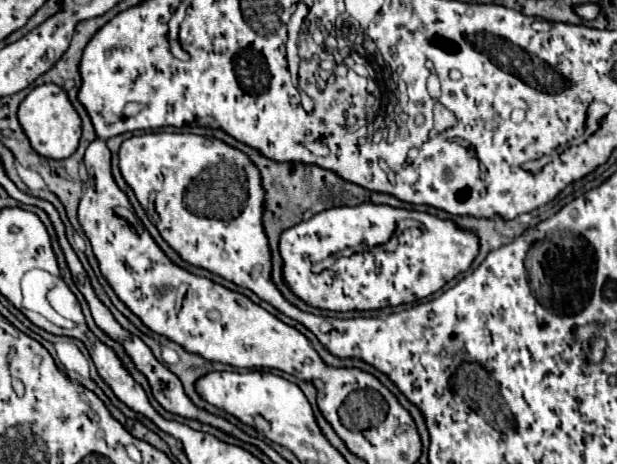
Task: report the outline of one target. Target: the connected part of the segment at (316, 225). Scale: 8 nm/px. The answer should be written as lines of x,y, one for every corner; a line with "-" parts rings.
362,203
356,207
334,207
334,209
316,213
312,219
302,221
300,225
294,225
294,229
286,229
286,233
282,233
282,237
280,237
280,255
284,259
284,279
286,279
288,287
308,305
320,307
320,309
330,309
330,311
372,311
372,309
382,309
386,305
394,307
394,305
424,299
424,297
436,293
438,289
442,289
456,275
464,273
476,259
478,249
480,249
478,237
472,232
461,229
451,219
438,219
430,213
422,213
422,211
414,211
414,209
398,209
398,207
390,207
390,205
374,205
374,203

